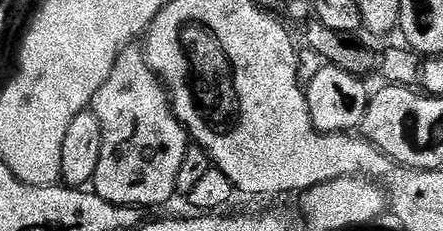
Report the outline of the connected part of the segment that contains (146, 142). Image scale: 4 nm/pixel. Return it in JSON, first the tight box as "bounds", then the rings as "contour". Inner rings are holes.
{"bounds":[93,48,189,208],"contour":[[[128,48],[121,52],[121,56],[109,76],[109,80],[105,80],[105,84],[101,84],[101,88],[97,92],[93,103],[97,120],[101,120],[101,160],[97,160],[97,172],[95,173],[93,190],[94,193],[101,196],[101,200],[109,200],[109,204],[148,208],[147,206],[163,206],[171,197],[176,197],[177,171],[181,169],[181,160],[185,160],[185,152],[189,145],[189,135],[187,127],[179,123],[179,117],[175,115],[175,110],[171,106],[171,95],[167,87],[163,85],[159,75],[153,73],[151,67],[148,66],[146,53],[144,53],[142,49],[135,49],[136,48]]]}

